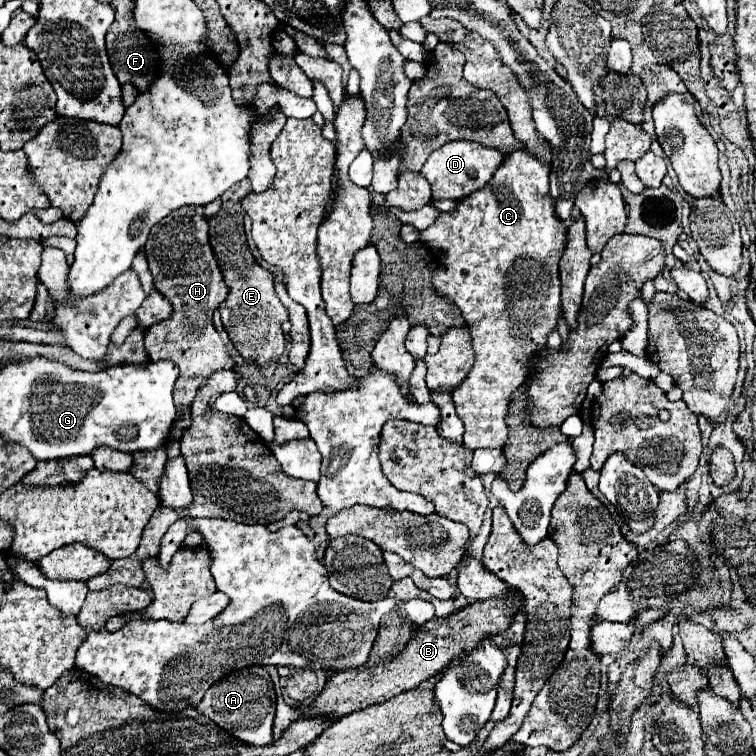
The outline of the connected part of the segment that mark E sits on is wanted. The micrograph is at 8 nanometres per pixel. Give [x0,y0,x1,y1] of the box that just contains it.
[210,208,288,378]

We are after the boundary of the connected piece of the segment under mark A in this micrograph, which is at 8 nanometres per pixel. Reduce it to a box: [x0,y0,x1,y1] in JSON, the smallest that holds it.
[200,666,276,746]

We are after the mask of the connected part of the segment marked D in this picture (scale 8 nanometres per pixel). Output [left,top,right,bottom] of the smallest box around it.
[420,140,504,200]

